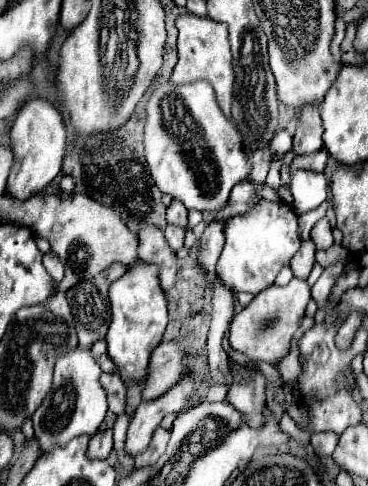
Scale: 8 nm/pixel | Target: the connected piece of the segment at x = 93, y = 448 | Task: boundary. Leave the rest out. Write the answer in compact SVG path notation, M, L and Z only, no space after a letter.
M112 429L98 431L88 445L88 457L90 459L106 459L112 451Z

